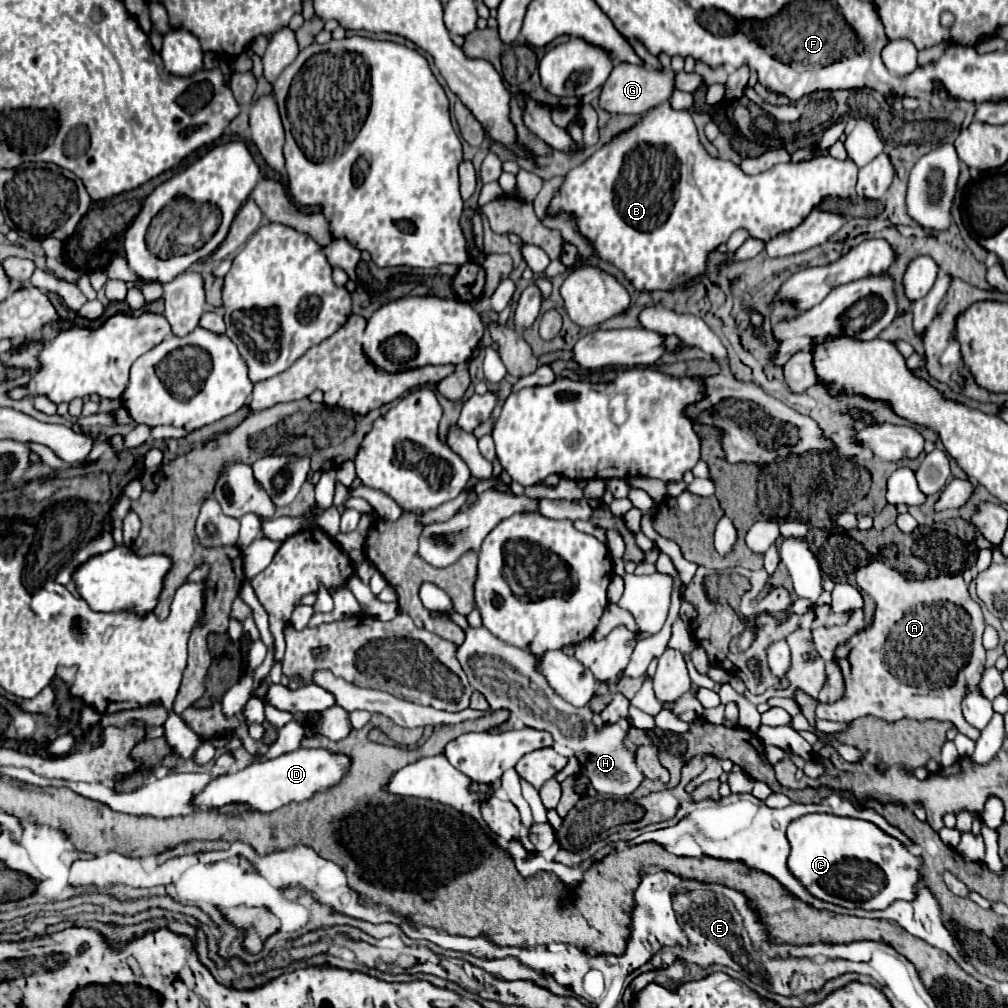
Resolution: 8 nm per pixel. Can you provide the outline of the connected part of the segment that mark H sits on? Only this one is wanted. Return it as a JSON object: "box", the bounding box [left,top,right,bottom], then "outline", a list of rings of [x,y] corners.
{"box":[458,627,644,797],"outline":[[[486,627],[466,629],[466,641],[458,647],[458,661],[468,675],[470,685],[480,691],[490,703],[492,711],[506,709],[512,717],[526,727],[546,729],[554,741],[574,751],[580,767],[580,775],[588,777],[598,793],[610,793],[614,797],[630,795],[644,781],[644,773],[634,761],[634,751],[626,751],[624,735],[612,735],[610,725],[596,727],[592,723],[592,709],[578,709],[564,701],[536,669],[538,661],[522,649],[514,649],[504,641],[498,641]]]}

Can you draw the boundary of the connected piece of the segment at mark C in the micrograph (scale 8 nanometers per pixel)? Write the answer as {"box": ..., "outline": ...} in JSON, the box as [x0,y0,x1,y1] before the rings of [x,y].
{"box":[786,813,920,911],"outline":[[[814,813],[792,821],[786,837],[790,841],[788,869],[816,899],[844,909],[862,907],[866,911],[886,909],[898,899],[914,899],[914,889],[920,879],[920,859],[868,821]]]}

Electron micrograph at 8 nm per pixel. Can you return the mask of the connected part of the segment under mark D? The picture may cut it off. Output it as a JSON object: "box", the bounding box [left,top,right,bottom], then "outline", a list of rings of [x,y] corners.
{"box":[192,749,348,813],"outline":[[[296,749],[266,763],[252,763],[242,771],[226,773],[212,779],[198,795],[192,797],[192,803],[198,811],[212,811],[226,805],[248,805],[254,811],[270,813],[280,809],[282,805],[304,801],[316,791],[324,791],[336,785],[344,777],[348,765],[348,757],[340,753],[330,753],[326,749]]]}

